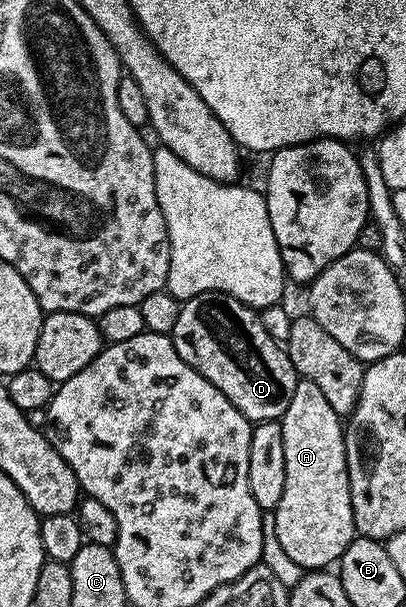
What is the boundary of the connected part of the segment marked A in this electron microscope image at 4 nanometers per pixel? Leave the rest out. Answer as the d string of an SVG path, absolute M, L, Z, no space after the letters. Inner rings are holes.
M305 380L296 384L296 392L292 392L292 404L288 404L280 421L284 436L284 496L280 496L280 504L272 511L276 516L276 537L284 552L288 552L288 556L296 560L303 571L324 570L333 567L333 562L335 565L341 559L356 537L346 467L344 422L332 404L328 404L324 392L320 392L316 384Z

